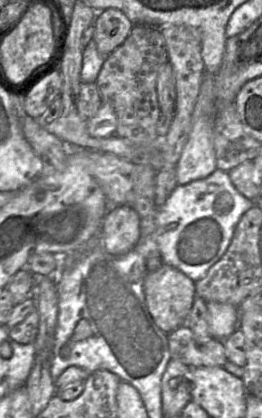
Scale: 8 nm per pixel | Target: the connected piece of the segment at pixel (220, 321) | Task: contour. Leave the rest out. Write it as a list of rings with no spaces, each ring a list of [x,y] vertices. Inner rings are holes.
[[[212,301],[207,303],[207,310],[211,337],[224,341],[238,329],[240,321],[238,306]]]

